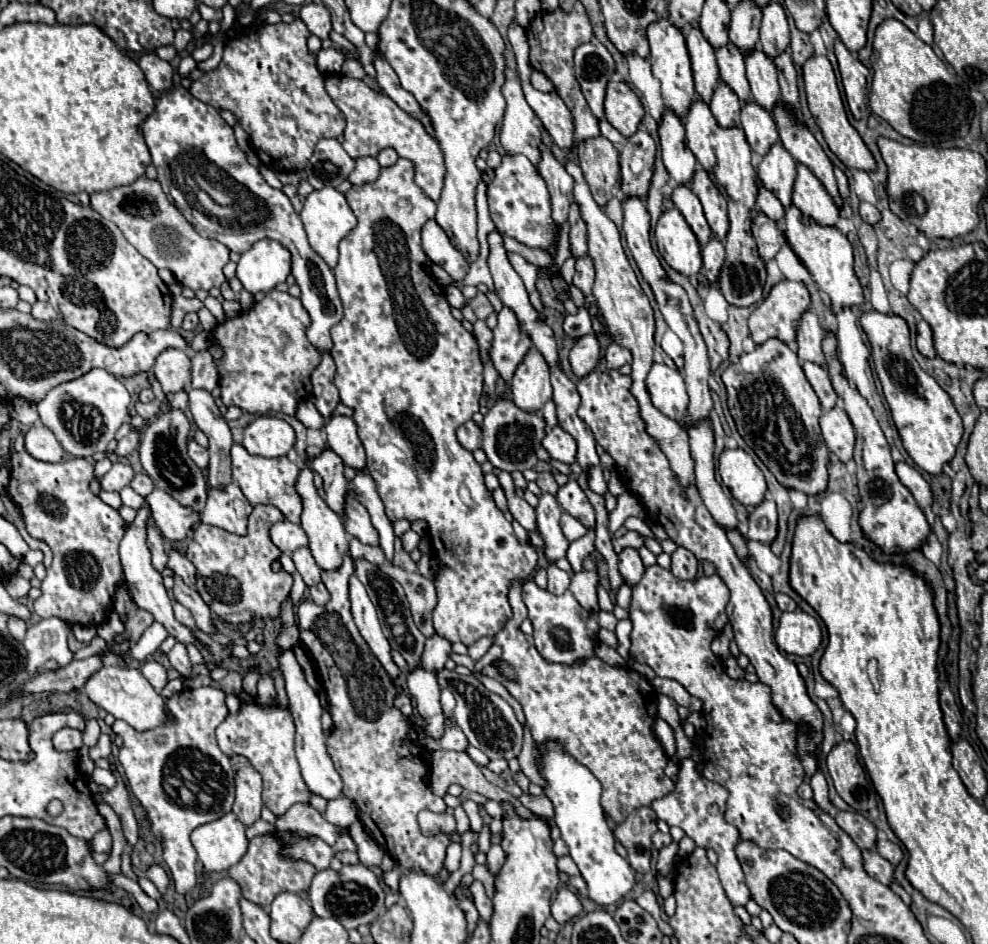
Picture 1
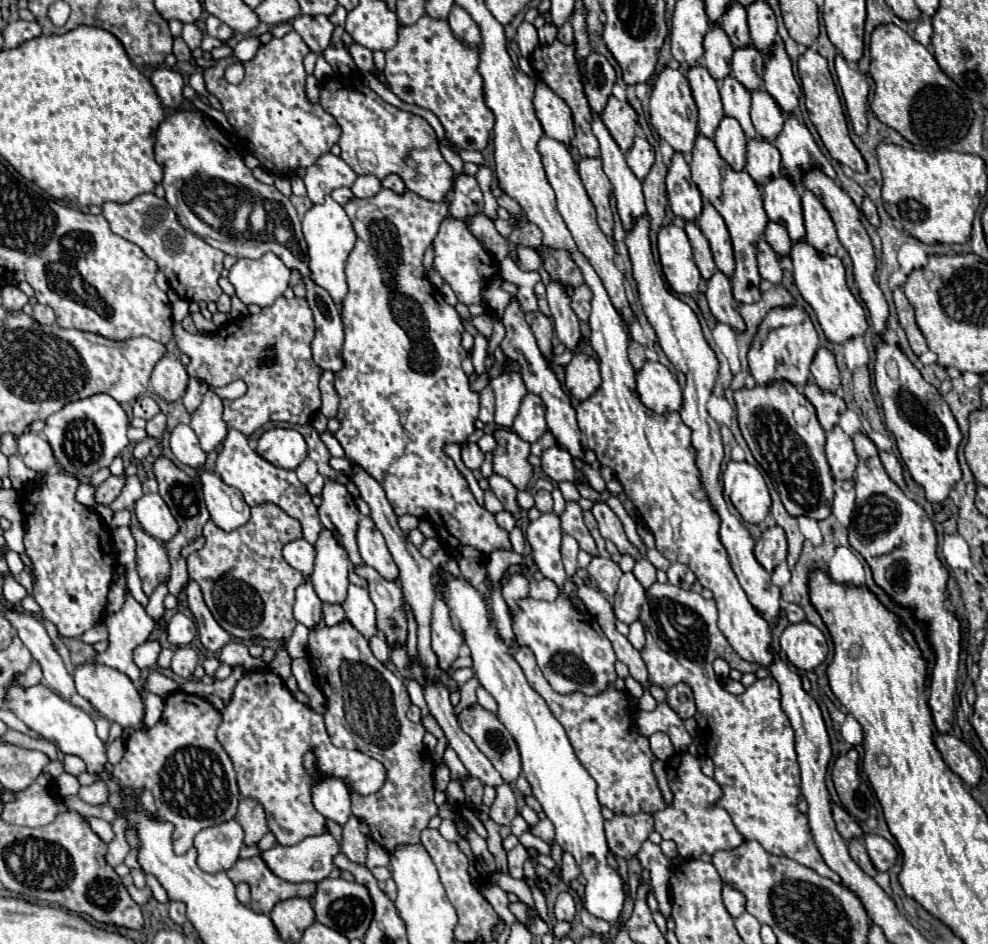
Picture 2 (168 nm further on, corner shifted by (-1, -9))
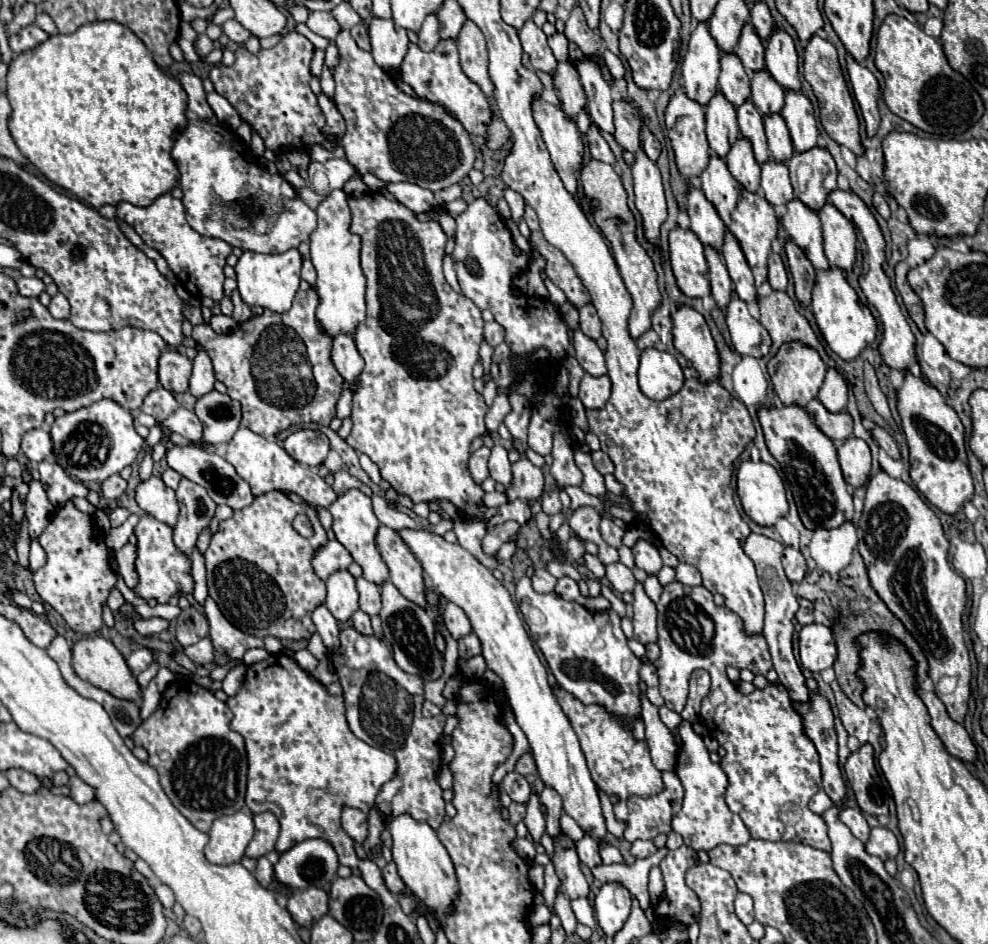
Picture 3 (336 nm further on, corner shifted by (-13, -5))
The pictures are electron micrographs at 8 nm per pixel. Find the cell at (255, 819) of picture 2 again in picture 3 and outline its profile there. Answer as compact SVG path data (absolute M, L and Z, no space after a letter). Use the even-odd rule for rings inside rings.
M273 812L255 814L253 822L255 822L255 836L249 842L245 856L251 856L257 860L259 856L263 856L275 848L275 842L279 836L279 822Z

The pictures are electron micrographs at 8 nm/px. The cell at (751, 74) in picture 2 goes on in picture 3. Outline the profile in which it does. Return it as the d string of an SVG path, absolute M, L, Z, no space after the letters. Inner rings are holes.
M767 68L751 74L751 100L761 114L779 112L783 106L783 86L767 72Z

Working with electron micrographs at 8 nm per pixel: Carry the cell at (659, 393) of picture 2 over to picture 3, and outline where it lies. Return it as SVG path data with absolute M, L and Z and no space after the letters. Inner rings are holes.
M657 348L641 352L639 362L639 388L651 400L667 400L683 388L683 370L679 362Z

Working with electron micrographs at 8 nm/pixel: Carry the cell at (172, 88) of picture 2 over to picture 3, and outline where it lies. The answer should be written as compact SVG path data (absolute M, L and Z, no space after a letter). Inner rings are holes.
M181 72L177 76L177 80L183 86L183 90L187 92L187 108L193 110L199 118L213 116L213 112L211 112L211 108L209 108L209 104L205 100L205 90L203 90L201 80L191 72Z

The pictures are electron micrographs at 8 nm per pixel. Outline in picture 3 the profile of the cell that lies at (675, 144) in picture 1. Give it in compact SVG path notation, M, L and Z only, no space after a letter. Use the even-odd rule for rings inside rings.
M689 188L687 194L687 214L691 218L691 230L703 244L721 248L725 224L719 218L715 206L705 198L701 188Z

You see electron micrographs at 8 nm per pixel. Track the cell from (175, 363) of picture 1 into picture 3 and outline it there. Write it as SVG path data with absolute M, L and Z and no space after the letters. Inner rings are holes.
M165 350L159 358L159 382L169 392L187 392L191 360L177 350Z

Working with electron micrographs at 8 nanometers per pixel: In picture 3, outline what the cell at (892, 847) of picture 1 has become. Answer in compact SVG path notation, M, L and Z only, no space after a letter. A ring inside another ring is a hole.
M879 826L879 828L871 830L871 836L865 844L865 850L873 856L879 856L881 860L889 860L899 854L899 842L891 830Z

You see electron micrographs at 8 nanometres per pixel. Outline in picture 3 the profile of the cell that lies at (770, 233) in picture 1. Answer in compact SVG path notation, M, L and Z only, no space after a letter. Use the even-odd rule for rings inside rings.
M771 252L771 256L769 256L769 284L773 290L787 288L787 270L777 252Z

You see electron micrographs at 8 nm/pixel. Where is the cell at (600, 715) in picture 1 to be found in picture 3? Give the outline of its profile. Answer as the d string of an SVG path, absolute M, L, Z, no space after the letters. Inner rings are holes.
M559 684L553 686L553 692L555 692L555 698L561 704L563 712L571 720L573 730L577 732L581 750L587 758L587 766L589 766L591 776L593 776L595 784L599 786L599 790L603 790L607 796L617 794L621 800L625 800L629 796L647 798L665 788L661 772L651 762L647 744L633 736L627 720L619 720L611 712L607 712L605 706L601 706L601 704L585 706L581 700L577 700L569 692L565 692Z

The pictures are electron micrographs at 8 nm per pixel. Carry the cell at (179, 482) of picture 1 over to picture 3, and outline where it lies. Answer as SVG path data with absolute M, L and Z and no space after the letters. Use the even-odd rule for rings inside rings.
M181 478L179 482L177 500L179 500L181 512L179 512L179 522L173 528L173 540L175 540L175 546L185 556L191 556L201 530L209 528L211 524L217 504L209 498L203 486L187 478Z

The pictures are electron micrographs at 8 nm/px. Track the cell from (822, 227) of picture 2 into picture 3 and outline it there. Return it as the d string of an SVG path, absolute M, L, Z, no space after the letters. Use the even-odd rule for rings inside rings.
M827 202L819 210L819 218L823 226L823 246L829 264L849 272L853 268L857 254L857 246L855 246L857 238L853 224L831 202Z

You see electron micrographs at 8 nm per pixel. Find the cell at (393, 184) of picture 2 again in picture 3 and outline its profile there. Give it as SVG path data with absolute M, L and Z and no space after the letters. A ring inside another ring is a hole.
M397 182L397 184L389 184L387 190L403 204L407 204L407 208L411 208L413 212L429 212L435 210L439 204L433 198L431 190L425 190L417 184L411 182Z

